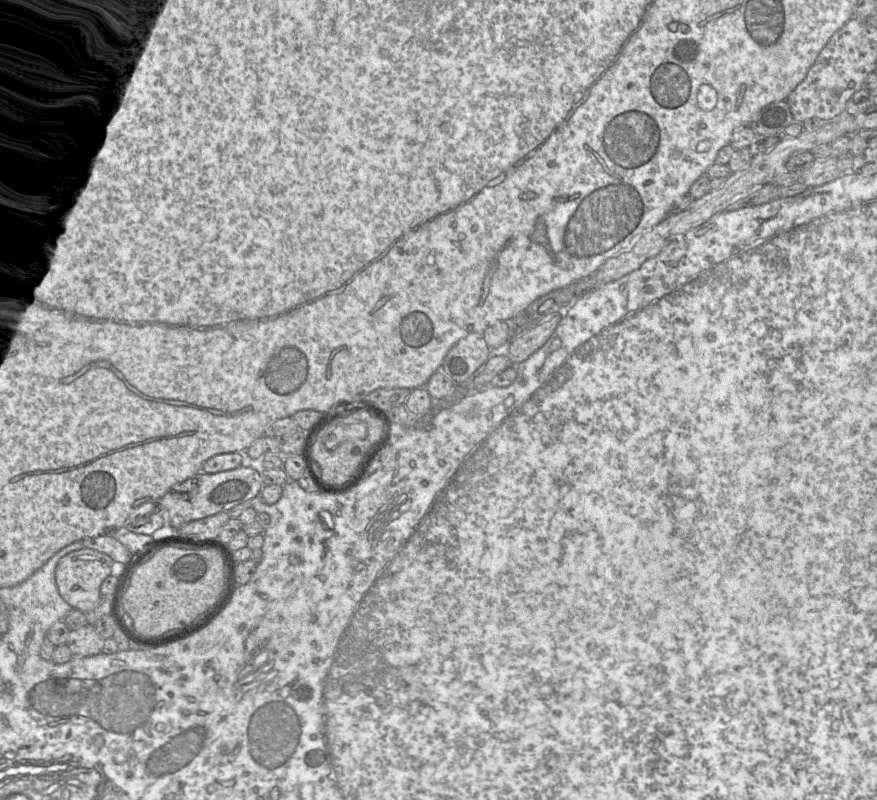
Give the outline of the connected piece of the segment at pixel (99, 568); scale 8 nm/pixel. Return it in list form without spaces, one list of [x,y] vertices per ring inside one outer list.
[[[85,548],[62,557],[55,570],[55,580],[61,597],[73,608],[84,613],[91,611],[101,598],[102,582],[111,575],[114,560],[103,552]]]

